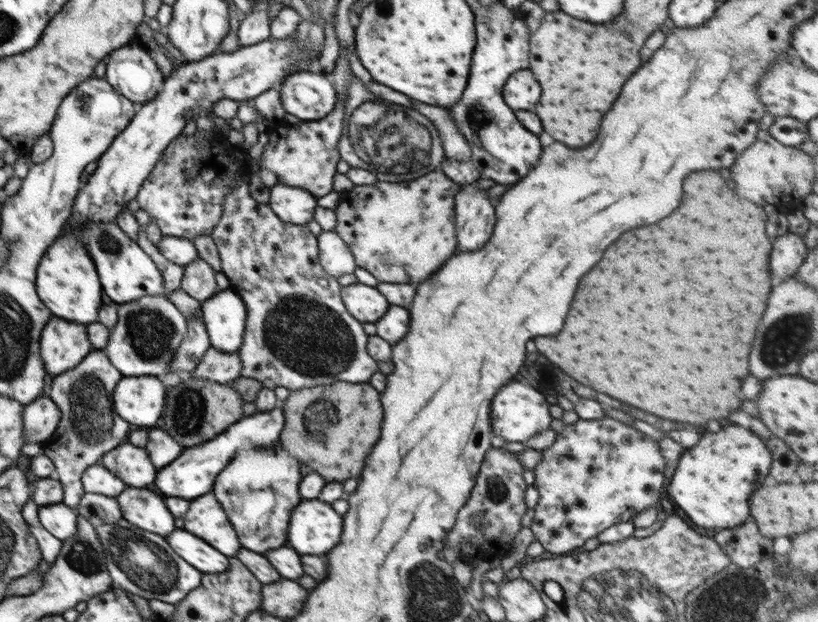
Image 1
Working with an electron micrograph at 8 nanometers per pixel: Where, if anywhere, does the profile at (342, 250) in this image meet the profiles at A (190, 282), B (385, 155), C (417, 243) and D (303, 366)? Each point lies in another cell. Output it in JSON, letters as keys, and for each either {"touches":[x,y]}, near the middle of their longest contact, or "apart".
{"A":"apart","B":"apart","C":{"touches":[347,246]},"D":{"touches":[320,263]}}

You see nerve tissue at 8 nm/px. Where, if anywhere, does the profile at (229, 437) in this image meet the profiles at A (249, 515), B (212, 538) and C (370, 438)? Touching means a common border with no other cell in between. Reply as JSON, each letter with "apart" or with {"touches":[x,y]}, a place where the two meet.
{"A":{"touches":[235,455]},"B":{"touches":[201,496]},"C":{"touches":[284,422]}}

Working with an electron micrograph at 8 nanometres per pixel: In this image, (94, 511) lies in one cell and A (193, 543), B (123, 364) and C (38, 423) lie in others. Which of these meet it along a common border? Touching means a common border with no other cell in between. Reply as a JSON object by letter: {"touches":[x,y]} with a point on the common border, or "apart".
{"A":"apart","B":"apart","C":"apart"}

